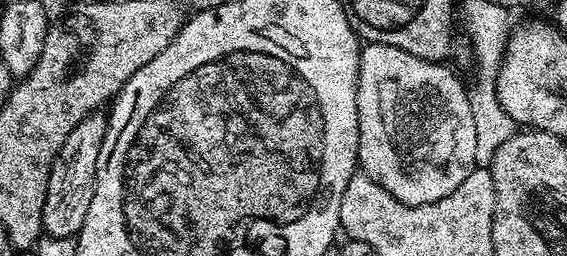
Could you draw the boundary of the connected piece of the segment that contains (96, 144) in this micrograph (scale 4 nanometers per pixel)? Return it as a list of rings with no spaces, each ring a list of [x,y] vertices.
[[[105,112],[89,113],[84,119],[80,119],[80,123],[76,123],[76,127],[72,127],[68,139],[64,139],[64,147],[60,147],[48,175],[48,195],[44,199],[42,216],[43,234],[74,239],[82,230],[84,215],[88,215],[88,203],[92,203],[96,163],[100,159],[107,120]]]

